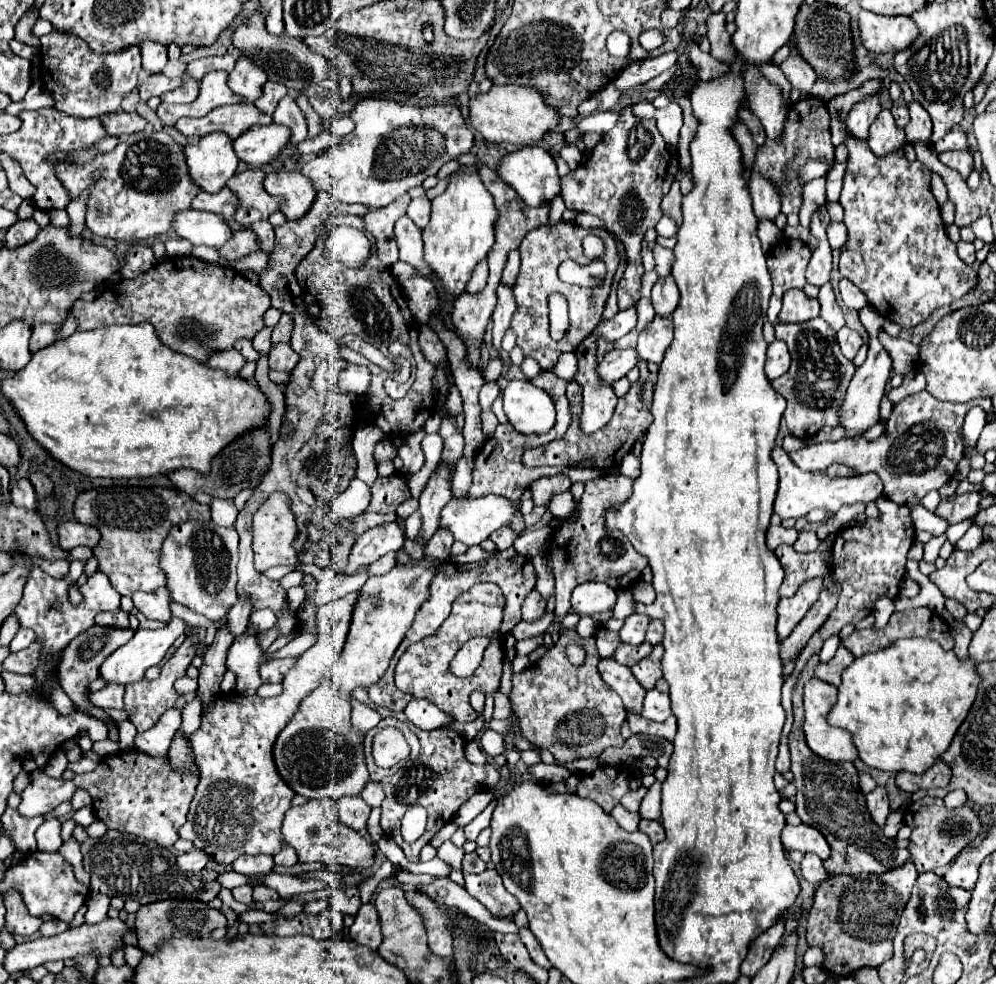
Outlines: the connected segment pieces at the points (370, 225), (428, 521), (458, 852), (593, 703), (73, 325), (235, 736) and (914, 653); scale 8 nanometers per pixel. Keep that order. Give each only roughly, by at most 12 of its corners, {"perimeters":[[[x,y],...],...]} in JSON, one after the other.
{"perimeters":[[[401,195],[387,207],[369,211],[363,221],[375,237],[377,255],[393,265],[395,221],[405,215],[411,197]],[[443,461],[421,491],[421,547],[437,531],[439,511],[453,497],[453,473]],[[451,841],[437,855],[453,867],[451,881],[465,887],[461,875],[463,849]],[[575,629],[515,673],[523,737],[559,765],[623,747],[627,711]],[[67,309],[67,319],[61,327],[59,339],[71,337],[77,331],[73,309]],[[359,591],[279,697],[219,695],[189,737],[201,771],[181,839],[231,865],[279,853],[295,791],[273,745],[339,659]],[[899,639],[841,675],[827,723],[859,759],[923,773],[979,685],[971,659]]]}

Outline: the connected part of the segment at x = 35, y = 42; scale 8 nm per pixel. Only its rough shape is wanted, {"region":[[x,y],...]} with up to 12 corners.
{"region":[[27,11],[15,27],[15,39],[39,47],[33,35],[39,15]]}

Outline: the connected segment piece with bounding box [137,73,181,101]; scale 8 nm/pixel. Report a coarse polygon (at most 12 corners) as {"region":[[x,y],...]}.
{"region":[[163,73],[149,75],[137,85],[141,101],[163,95],[181,85]]}

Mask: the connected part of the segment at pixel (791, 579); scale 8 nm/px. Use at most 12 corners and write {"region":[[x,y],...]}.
{"region":[[779,545],[775,555],[785,569],[781,597],[795,595],[805,581],[831,571],[831,547],[813,553]]}

